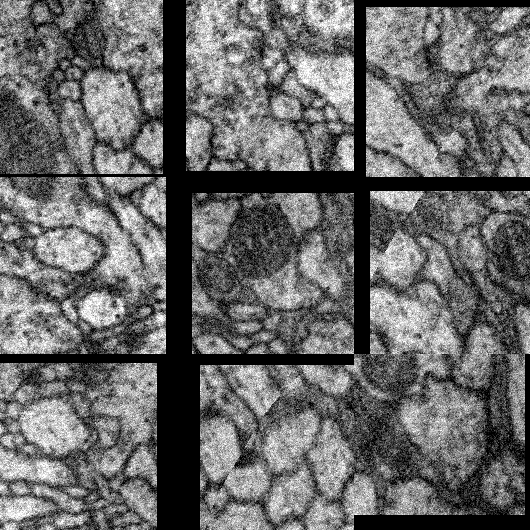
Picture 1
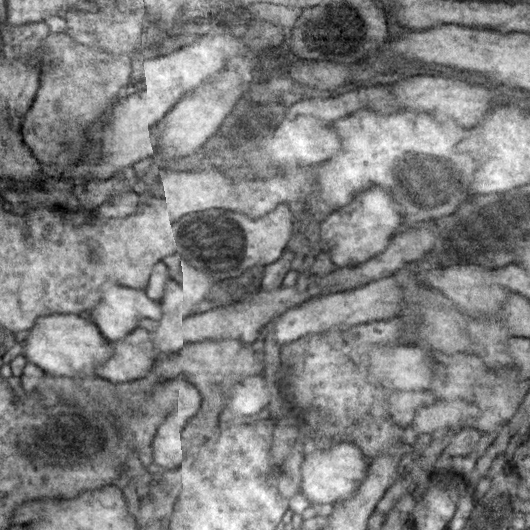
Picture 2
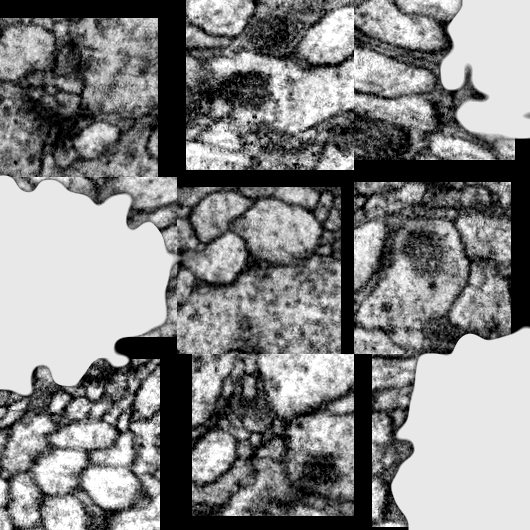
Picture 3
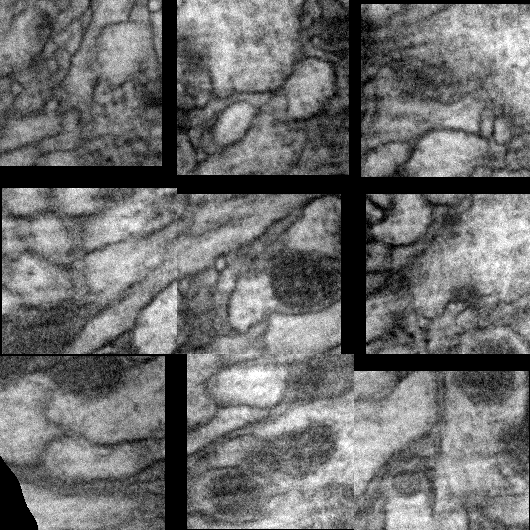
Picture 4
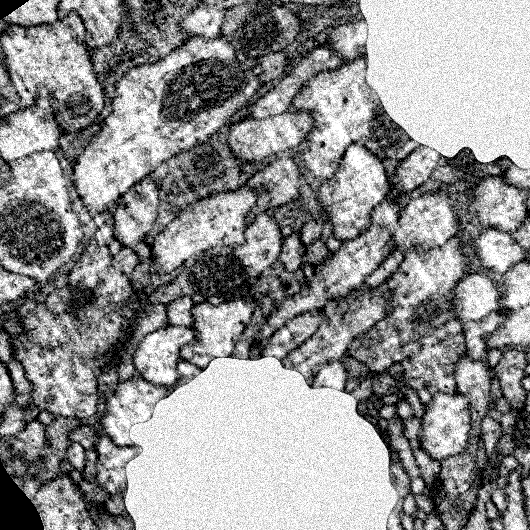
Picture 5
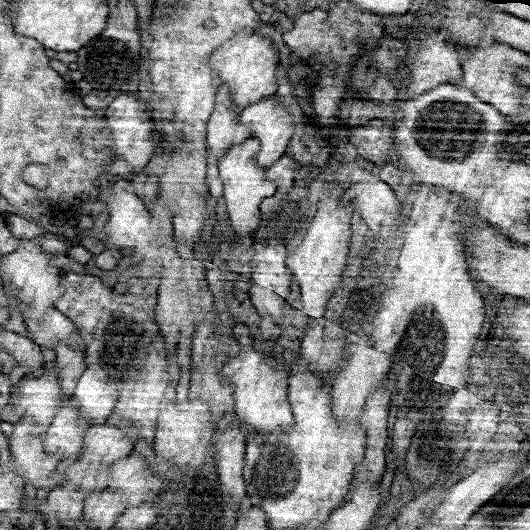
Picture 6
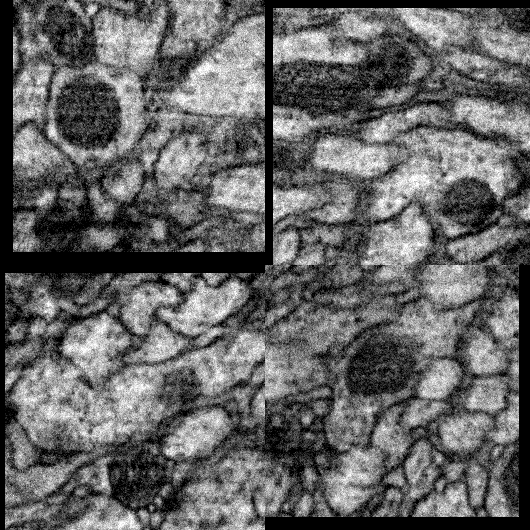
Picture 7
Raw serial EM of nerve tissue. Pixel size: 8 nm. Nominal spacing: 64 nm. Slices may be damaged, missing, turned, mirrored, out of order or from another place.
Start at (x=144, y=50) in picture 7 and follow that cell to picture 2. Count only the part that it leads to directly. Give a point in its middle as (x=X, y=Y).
(x=118, y=31)

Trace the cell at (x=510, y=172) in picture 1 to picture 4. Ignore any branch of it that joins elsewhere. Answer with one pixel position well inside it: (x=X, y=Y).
(x=294, y=505)

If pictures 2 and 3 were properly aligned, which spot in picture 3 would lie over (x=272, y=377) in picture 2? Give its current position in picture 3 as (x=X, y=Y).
(x=76, y=156)

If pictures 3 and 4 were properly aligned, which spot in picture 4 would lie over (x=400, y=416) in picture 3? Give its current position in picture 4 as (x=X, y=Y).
(x=188, y=280)

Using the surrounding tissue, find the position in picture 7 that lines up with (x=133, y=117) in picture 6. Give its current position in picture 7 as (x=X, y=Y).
(x=178, y=434)

